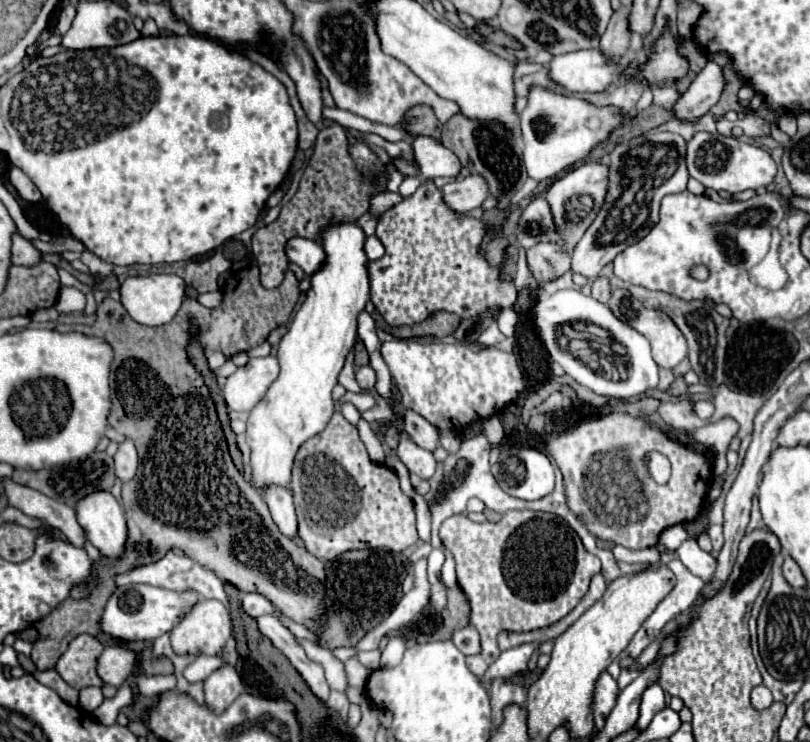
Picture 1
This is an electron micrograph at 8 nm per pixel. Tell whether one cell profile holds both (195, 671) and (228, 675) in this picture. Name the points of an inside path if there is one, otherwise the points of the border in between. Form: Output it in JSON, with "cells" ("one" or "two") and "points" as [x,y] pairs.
{"cells":"two","points":[[203,682],[214,670],[218,670],[223,665]]}

